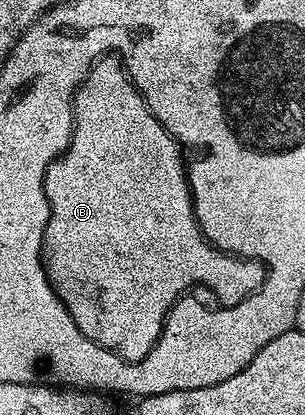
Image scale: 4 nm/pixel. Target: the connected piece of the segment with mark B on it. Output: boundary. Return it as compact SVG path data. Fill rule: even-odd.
M105 56L97 60L92 65L92 70L84 77L84 82L76 89L76 96L74 99L74 121L72 124L72 139L70 144L64 149L64 153L52 161L47 172L44 174L44 195L48 201L48 223L46 224L46 232L44 233L44 248L42 251L42 261L44 264L44 270L48 274L48 283L52 285L52 291L60 297L60 301L63 302L65 308L70 312L70 316L74 320L74 324L78 324L78 328L87 336L91 342L96 342L102 348L106 348L110 352L114 352L117 356L124 359L126 362L141 362L146 355L151 352L154 348L154 344L160 339L161 332L164 331L164 322L168 319L168 314L172 311L172 306L177 300L189 293L188 290L191 286L205 286L208 290L213 290L216 293L217 303L223 304L224 306L236 306L242 300L246 300L249 296L257 290L258 287L264 282L264 276L266 273L266 267L264 263L256 261L255 258L246 258L243 256L237 256L235 253L223 254L220 250L215 250L212 247L213 243L205 239L203 232L200 231L200 225L196 223L196 213L192 207L192 193L188 191L188 176L186 173L186 158L183 158L182 147L179 142L173 138L172 133L162 125L155 116L150 112L150 108L144 102L143 96L136 90L136 86L129 78L128 73L124 71L124 67L120 64L119 57L116 56Z

